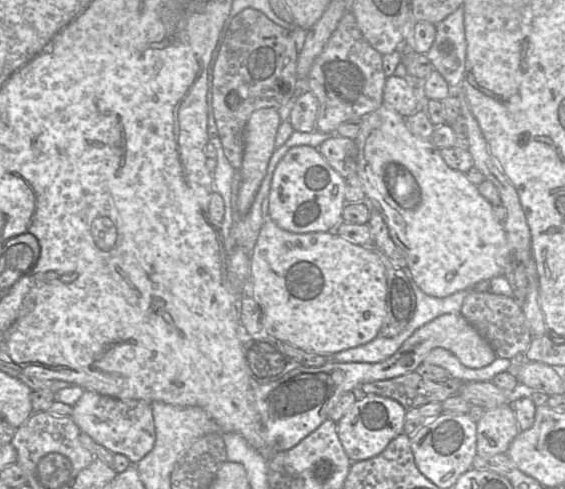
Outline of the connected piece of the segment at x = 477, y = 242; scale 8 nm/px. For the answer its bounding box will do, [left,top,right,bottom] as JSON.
[354,104,508,298]

